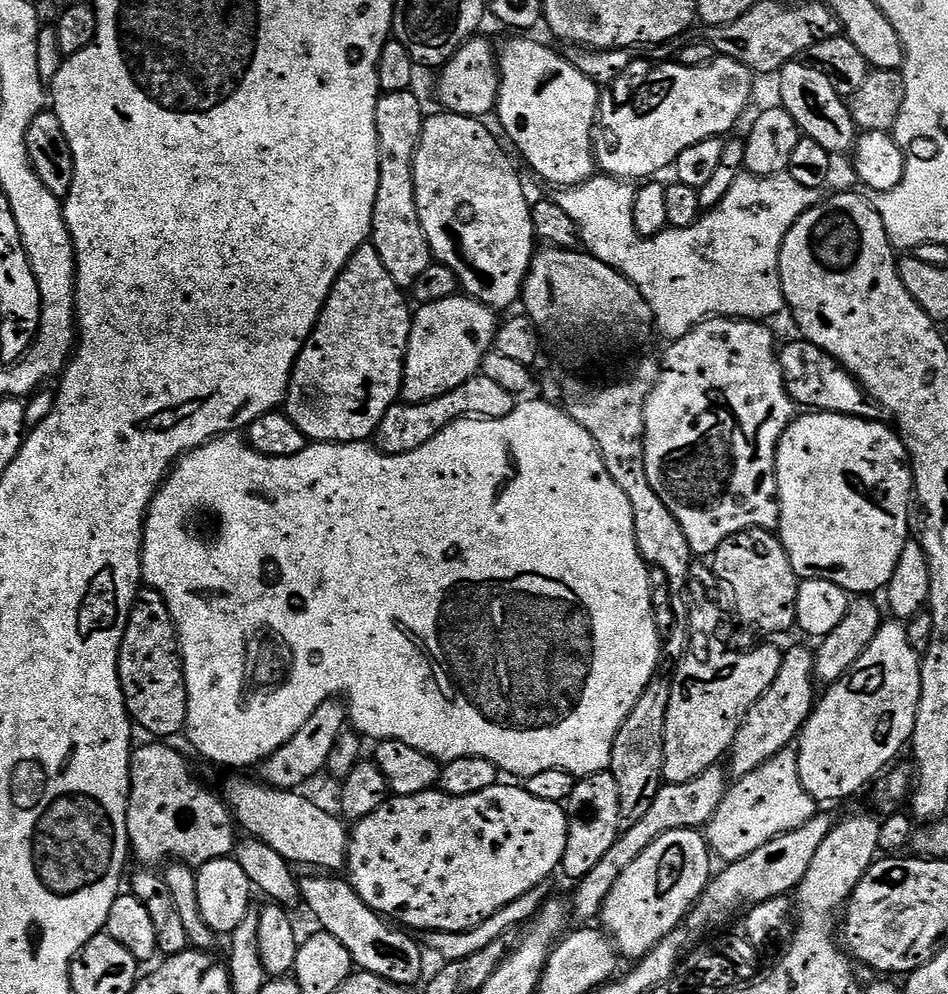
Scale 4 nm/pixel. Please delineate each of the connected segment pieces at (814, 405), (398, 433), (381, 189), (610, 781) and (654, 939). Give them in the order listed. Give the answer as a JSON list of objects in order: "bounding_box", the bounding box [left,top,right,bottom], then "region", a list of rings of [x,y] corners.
[{"bounding_box":[779,338,882,421],"region":[[[796,338],[793,344],[779,349],[780,365],[784,375],[784,385],[793,405],[804,410],[833,412],[843,416],[857,416],[863,420],[879,421],[882,409],[866,389],[830,354],[823,352],[808,340]]]},{"bounding_box":[374,374,517,456],"region":[[[477,374],[462,382],[454,390],[442,394],[433,400],[427,400],[421,404],[406,404],[397,402],[390,410],[386,410],[386,418],[376,428],[374,446],[388,456],[398,454],[410,454],[410,450],[418,450],[418,446],[426,446],[430,438],[434,438],[446,426],[450,426],[455,420],[465,418],[506,418],[516,408],[517,397],[510,390],[498,386],[491,378]]]},{"bounding_box":[370,90,434,290],"region":[[[412,90],[386,92],[381,95],[376,104],[376,129],[378,130],[380,161],[378,162],[378,194],[374,198],[374,218],[372,219],[370,242],[378,250],[378,258],[382,258],[382,266],[386,266],[390,278],[394,278],[394,282],[402,290],[419,285],[423,281],[420,279],[423,276],[425,279],[429,275],[434,263],[428,239],[422,230],[422,222],[418,218],[416,191],[414,190],[414,158],[422,134],[422,126],[426,119],[426,112],[420,109],[420,100],[414,93],[415,91]]]},{"bounding_box":[559,772,622,882],"region":[[[595,772],[589,776],[581,776],[577,779],[574,790],[570,790],[570,798],[566,802],[568,813],[568,833],[566,834],[566,850],[560,859],[559,871],[565,872],[572,882],[579,882],[583,876],[590,874],[594,866],[598,866],[600,859],[610,851],[610,846],[622,831],[620,826],[620,799],[618,798],[618,782],[614,782],[614,774],[607,772]]]},{"bounding_box":[598,828,714,962],"region":[[[683,828],[662,834],[622,873],[622,878],[614,882],[614,890],[610,890],[598,917],[603,931],[616,945],[616,951],[621,957],[629,956],[632,962],[643,960],[650,950],[658,946],[658,942],[665,940],[675,928],[683,925],[685,916],[692,911],[693,904],[700,899],[713,875],[712,860],[714,856],[707,839],[699,831]]]}]

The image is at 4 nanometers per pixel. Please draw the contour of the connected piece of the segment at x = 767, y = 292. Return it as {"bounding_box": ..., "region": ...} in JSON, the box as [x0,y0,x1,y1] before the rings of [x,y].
{"bounding_box":[554,174,822,342],"region":[[[596,174],[586,182],[575,184],[569,188],[559,189],[555,193],[554,199],[558,202],[558,206],[562,206],[563,212],[569,216],[570,222],[574,222],[579,243],[591,255],[597,256],[602,262],[606,262],[606,266],[610,266],[616,272],[622,272],[625,278],[640,291],[642,298],[646,298],[646,302],[652,311],[655,331],[657,333],[661,332],[666,338],[665,341],[671,342],[682,338],[691,328],[701,324],[703,320],[714,316],[732,316],[735,320],[768,322],[771,321],[771,316],[776,316],[780,311],[782,313],[785,311],[784,291],[782,290],[782,282],[780,281],[780,251],[782,250],[782,242],[786,238],[788,231],[794,226],[794,222],[798,222],[798,218],[802,218],[802,214],[806,210],[810,210],[815,204],[820,203],[822,199],[821,189],[802,186],[802,182],[798,182],[791,174],[783,176],[749,176],[742,174],[734,182],[734,186],[730,186],[730,190],[726,190],[726,198],[722,198],[722,202],[718,202],[718,206],[707,209],[695,224],[691,224],[688,228],[667,227],[663,232],[659,232],[657,236],[645,236],[642,238],[634,226],[634,218],[632,217],[633,193],[631,191],[612,192],[612,184],[614,185],[613,177],[607,174]]]}

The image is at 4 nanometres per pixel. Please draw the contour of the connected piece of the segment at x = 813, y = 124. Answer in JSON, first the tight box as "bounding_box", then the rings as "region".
{"bounding_box":[778,62,858,154],"region":[[[793,62],[781,68],[778,73],[780,79],[779,103],[798,122],[801,133],[807,139],[818,142],[827,152],[833,154],[851,153],[856,146],[858,129],[849,101],[830,86],[830,78],[822,74],[822,70],[814,70],[806,62]]]}

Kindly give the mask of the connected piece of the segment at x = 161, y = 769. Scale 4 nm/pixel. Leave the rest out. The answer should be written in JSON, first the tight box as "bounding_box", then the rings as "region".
{"bounding_box":[128,742,237,870],"region":[[[148,742],[133,747],[130,766],[130,794],[128,795],[128,843],[133,857],[141,860],[144,866],[160,866],[165,862],[187,864],[198,870],[206,862],[222,860],[233,855],[237,847],[237,825],[225,801],[216,796],[204,784],[192,777],[192,768],[188,760],[168,742]]]}

